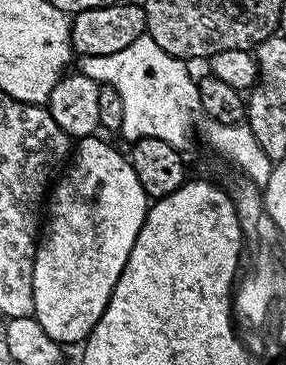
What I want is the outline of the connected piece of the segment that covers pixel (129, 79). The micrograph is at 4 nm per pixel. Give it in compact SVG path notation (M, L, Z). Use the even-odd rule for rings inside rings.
M144 34L132 42L132 46L124 46L124 50L116 50L116 54L81 57L80 72L97 81L99 85L110 84L120 94L120 102L124 102L124 122L121 135L127 136L130 142L140 138L160 138L160 142L168 142L168 146L186 150L190 144L190 127L194 124L194 116L190 108L200 105L200 94L195 77L190 77L187 61L169 56L149 34Z

